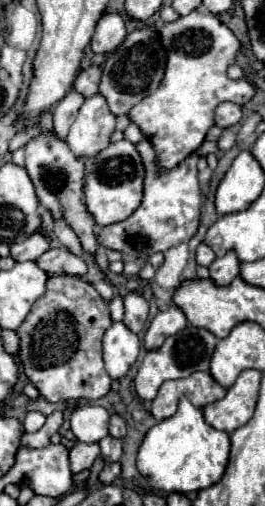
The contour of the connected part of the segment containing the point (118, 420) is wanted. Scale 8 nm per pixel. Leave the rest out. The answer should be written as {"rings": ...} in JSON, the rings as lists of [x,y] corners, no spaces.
{"rings":[[[111,415],[111,421],[109,421],[109,435],[113,435],[113,437],[125,437],[125,433],[127,433],[127,425],[125,425],[125,421],[123,421],[123,417],[121,415]]]}

